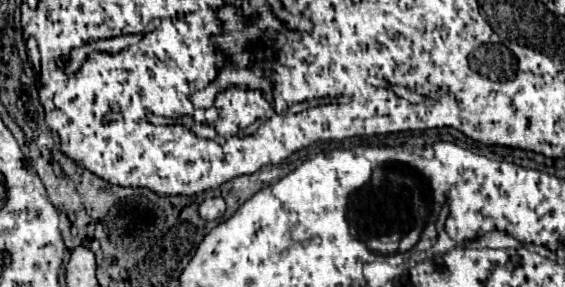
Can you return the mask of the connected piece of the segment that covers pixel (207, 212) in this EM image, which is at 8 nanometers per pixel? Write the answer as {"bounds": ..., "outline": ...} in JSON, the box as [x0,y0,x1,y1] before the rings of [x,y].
{"bounds":[200,198,226,220],"outline":[[[206,198],[202,204],[200,204],[200,216],[204,220],[218,220],[222,218],[226,212],[226,202],[224,198]]]}

